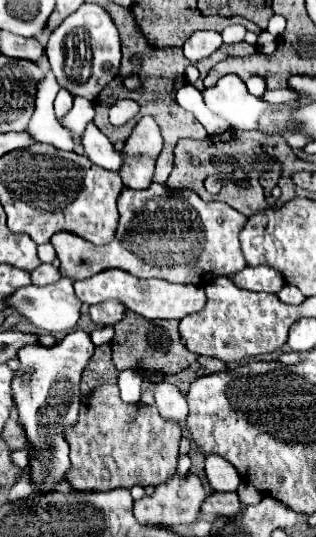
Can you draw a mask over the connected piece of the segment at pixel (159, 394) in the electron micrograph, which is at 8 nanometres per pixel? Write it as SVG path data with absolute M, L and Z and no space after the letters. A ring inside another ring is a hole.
M148 380L141 385L141 391L151 388L154 391L155 406L165 420L173 420L177 424L185 422L188 416L188 404L179 388L168 382L151 383Z

